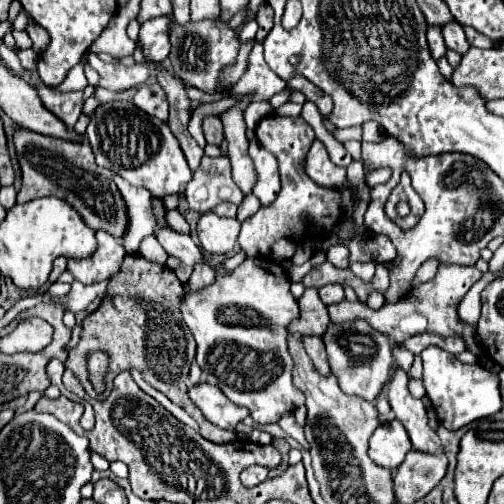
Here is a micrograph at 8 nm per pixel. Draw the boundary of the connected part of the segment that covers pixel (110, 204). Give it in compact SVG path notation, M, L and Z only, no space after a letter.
M18 129L14 135L14 145L22 167L22 189L18 193L18 203L56 195L68 201L92 229L108 231L112 237L120 239L120 233L124 233L124 225L128 225L124 199L120 197L120 191L112 181L112 171L100 169L96 165L92 149L86 141L72 143L56 137L38 135L28 129Z

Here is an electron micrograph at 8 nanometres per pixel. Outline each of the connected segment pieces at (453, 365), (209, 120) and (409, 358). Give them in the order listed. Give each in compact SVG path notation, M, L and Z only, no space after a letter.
M438 347L424 349L420 357L424 365L422 381L426 387L426 395L438 413L440 425L444 425L446 429L456 431L476 419L490 417L502 409L496 373L484 369L482 365L464 365L452 353Z
M212 115L212 117L204 117L204 121L202 121L202 133L204 133L206 141L212 143L212 145L216 145L216 147L220 147L220 143L224 141L222 121L220 121L216 115Z
M396 349L394 351L394 359L396 359L398 367L402 367L404 371L408 371L410 365L412 365L412 361L414 361L414 355L410 351L406 351L406 349Z

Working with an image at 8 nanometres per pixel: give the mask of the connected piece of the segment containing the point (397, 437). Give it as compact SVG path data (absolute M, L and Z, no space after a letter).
M394 419L390 423L382 423L374 431L374 435L370 437L368 455L376 465L394 471L404 461L410 449L412 449L412 443L404 425L400 425L400 421Z

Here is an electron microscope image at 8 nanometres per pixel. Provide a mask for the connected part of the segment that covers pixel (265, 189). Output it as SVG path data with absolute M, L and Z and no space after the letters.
M256 137L250 139L250 157L254 159L256 171L258 171L258 183L252 193L260 199L262 205L270 205L276 199L276 195L280 193L276 157L270 151L266 151Z

